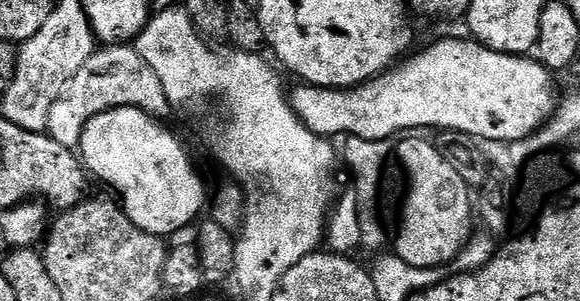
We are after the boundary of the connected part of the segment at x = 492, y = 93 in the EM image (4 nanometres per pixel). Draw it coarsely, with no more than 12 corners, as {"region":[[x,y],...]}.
{"region":[[472,38],[358,87],[298,84],[325,138],[416,128],[509,142],[558,103],[539,59]]}

